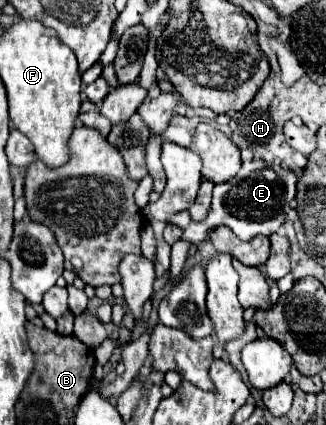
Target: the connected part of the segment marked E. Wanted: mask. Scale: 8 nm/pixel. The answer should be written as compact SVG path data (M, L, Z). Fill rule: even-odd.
M246 161L242 163L236 177L214 187L208 217L200 223L192 221L184 229L182 241L190 245L202 245L208 239L210 231L218 225L230 227L242 239L254 239L254 235L270 237L282 227L286 213L294 205L294 197L296 197L296 175L292 171L282 169L278 163L270 165L266 161Z

